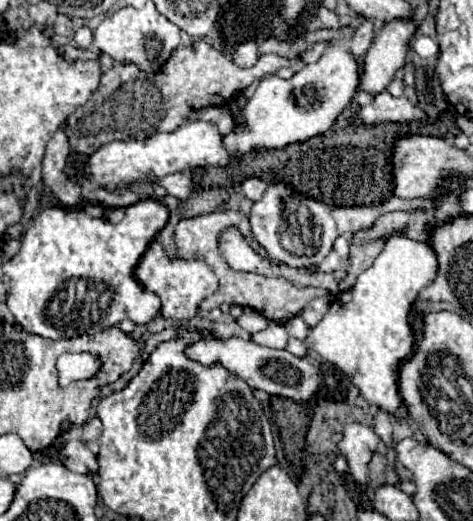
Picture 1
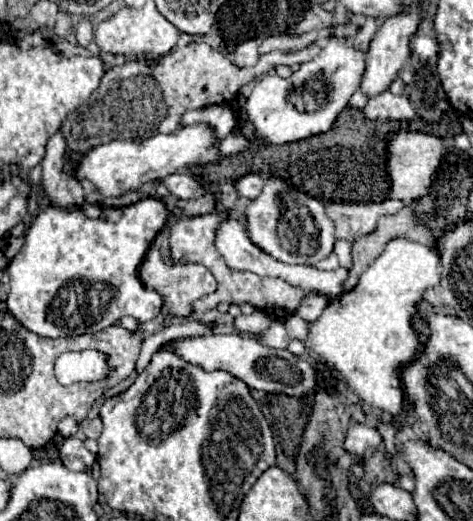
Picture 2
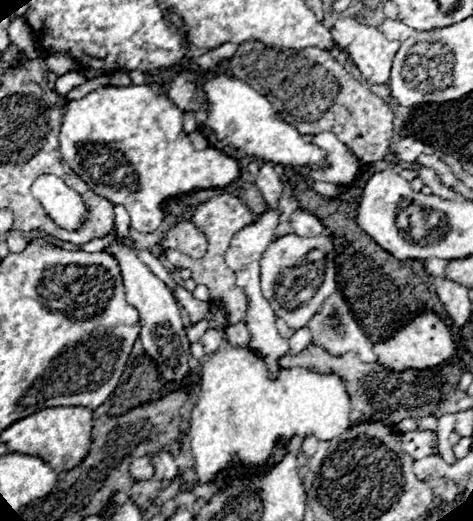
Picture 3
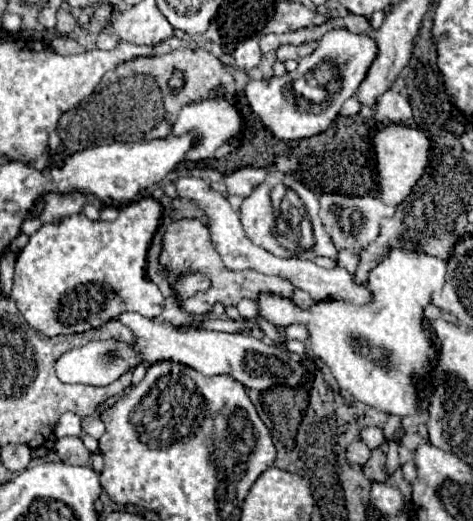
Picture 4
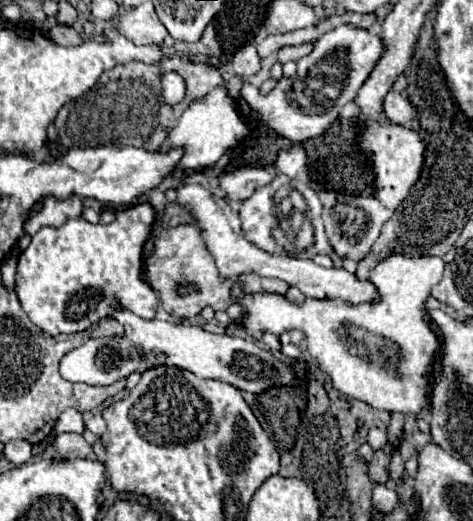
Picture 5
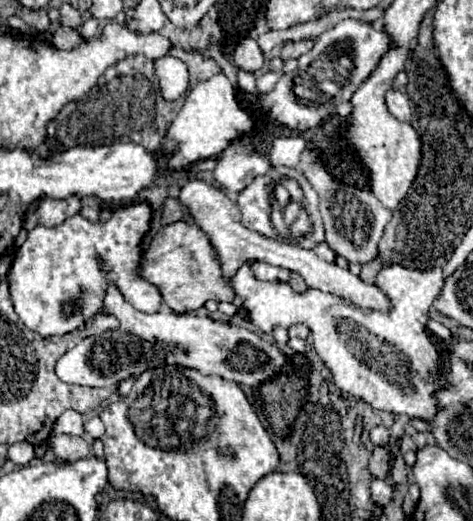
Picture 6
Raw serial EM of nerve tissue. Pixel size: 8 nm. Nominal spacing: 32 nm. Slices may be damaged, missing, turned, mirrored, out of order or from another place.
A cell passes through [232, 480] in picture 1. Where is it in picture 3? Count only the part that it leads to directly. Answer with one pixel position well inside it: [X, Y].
[59, 328]

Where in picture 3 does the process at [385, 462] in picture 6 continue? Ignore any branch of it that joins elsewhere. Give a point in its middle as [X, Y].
[144, 494]

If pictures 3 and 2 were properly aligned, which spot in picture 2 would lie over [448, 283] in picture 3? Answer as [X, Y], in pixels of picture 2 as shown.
[373, 102]

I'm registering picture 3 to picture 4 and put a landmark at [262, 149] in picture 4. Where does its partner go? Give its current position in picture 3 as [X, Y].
[343, 216]

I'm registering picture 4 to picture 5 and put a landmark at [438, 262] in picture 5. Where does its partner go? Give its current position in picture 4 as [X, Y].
[440, 266]

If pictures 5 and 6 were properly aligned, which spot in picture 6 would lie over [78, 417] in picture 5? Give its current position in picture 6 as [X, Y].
[76, 419]

